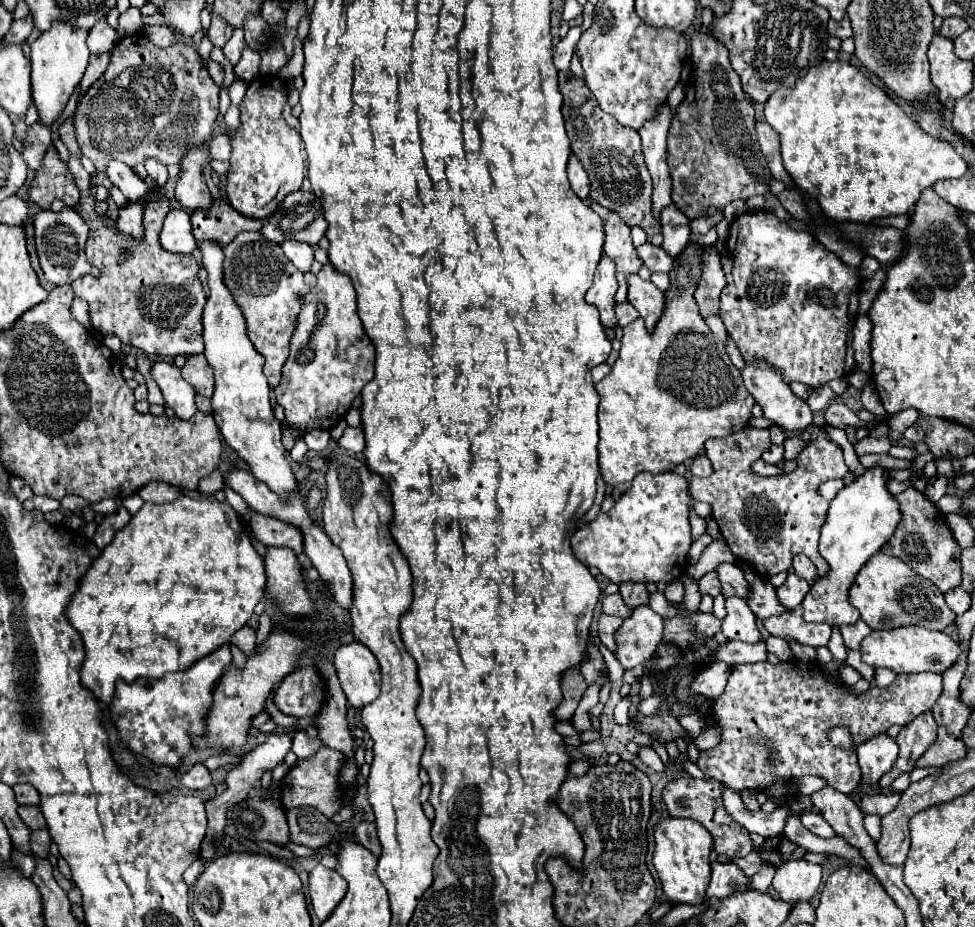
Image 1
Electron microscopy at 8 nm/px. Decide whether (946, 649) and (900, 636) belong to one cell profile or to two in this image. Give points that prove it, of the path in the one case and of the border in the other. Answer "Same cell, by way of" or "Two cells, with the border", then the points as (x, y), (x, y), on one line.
Same cell, by way of (915, 637)

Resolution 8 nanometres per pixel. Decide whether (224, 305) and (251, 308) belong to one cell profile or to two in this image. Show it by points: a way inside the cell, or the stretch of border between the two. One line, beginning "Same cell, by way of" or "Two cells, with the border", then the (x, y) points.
Two cells, with the border (223, 251), (223, 283), (225, 283), (228, 292), (231, 292), (236, 306), (243, 313), (247, 337), (251, 340), (252, 346), (265, 358), (265, 361)

